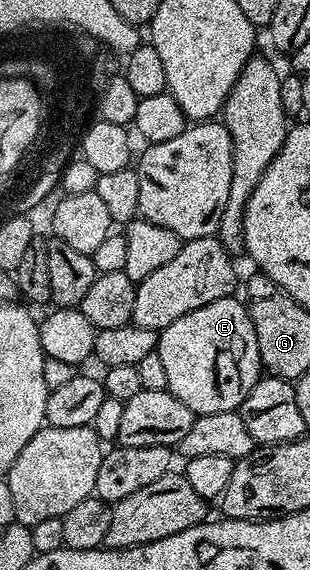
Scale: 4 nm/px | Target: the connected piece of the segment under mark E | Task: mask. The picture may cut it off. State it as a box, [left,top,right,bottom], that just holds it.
[156,297,263,416]

